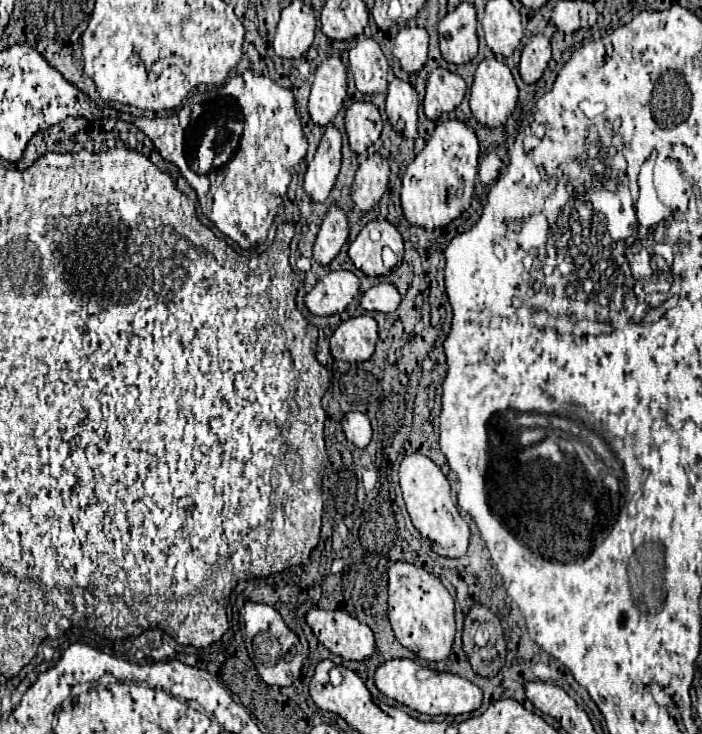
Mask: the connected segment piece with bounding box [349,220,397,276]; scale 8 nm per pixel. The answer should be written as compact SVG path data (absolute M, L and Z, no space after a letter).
M373 220L359 232L359 236L349 246L349 258L353 260L355 268L365 272L367 276L387 274L387 268L383 266L381 258L381 252L385 248L381 234L385 230L397 232L397 228L391 226L387 220Z

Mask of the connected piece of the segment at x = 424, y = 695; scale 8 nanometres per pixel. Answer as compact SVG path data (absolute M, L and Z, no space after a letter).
M405 658L387 660L385 664L381 664L375 672L375 686L385 696L409 706L411 710L417 710L417 712L423 712L429 716L469 714L469 712L477 710L483 700L483 692L473 682L469 682L461 676L449 674L449 672L437 672L437 670L423 668L421 664L417 664L413 660L405 660Z

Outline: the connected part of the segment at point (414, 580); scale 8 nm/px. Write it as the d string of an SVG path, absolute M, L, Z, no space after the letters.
M409 562L391 564L387 618L391 622L395 638L413 654L429 662L445 660L451 654L455 638L453 608L453 598L437 576Z

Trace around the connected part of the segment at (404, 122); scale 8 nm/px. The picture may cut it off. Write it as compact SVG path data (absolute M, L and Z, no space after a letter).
M393 78L387 88L385 112L389 116L391 126L403 136L417 136L417 106L419 98L415 88L407 80Z

